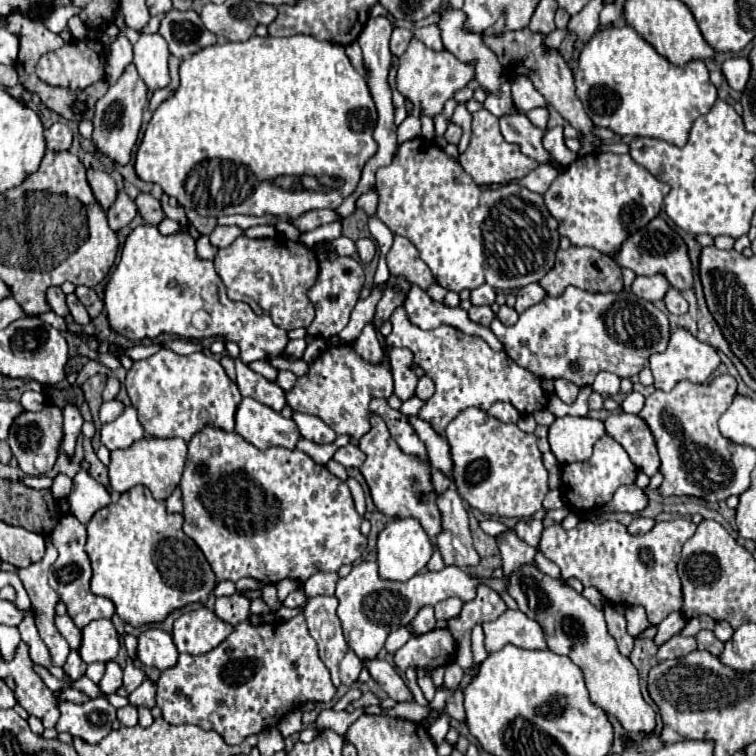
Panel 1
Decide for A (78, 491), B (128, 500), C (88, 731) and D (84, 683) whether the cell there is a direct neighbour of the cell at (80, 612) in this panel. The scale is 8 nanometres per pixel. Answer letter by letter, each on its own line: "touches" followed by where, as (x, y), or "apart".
A: touches (77, 519)
B: touches (91, 574)
C: apart
D: apart

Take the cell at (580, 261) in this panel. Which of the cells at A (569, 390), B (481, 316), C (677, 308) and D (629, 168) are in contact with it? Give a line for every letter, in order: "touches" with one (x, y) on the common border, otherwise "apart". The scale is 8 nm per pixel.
A: apart
B: apart
C: apart
D: touches (594, 248)

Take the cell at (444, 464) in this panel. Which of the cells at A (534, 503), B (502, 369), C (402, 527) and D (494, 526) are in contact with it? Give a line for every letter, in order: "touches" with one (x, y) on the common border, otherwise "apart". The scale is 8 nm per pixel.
A: touches (450, 454)
B: touches (430, 424)
C: apart
D: apart

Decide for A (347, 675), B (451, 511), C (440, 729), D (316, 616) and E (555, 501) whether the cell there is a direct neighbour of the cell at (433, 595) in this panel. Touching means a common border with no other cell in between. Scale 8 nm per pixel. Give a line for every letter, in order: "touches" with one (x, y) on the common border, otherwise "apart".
A: touches (356, 654)
B: touches (456, 566)
C: apart
D: touches (340, 622)
E: apart

